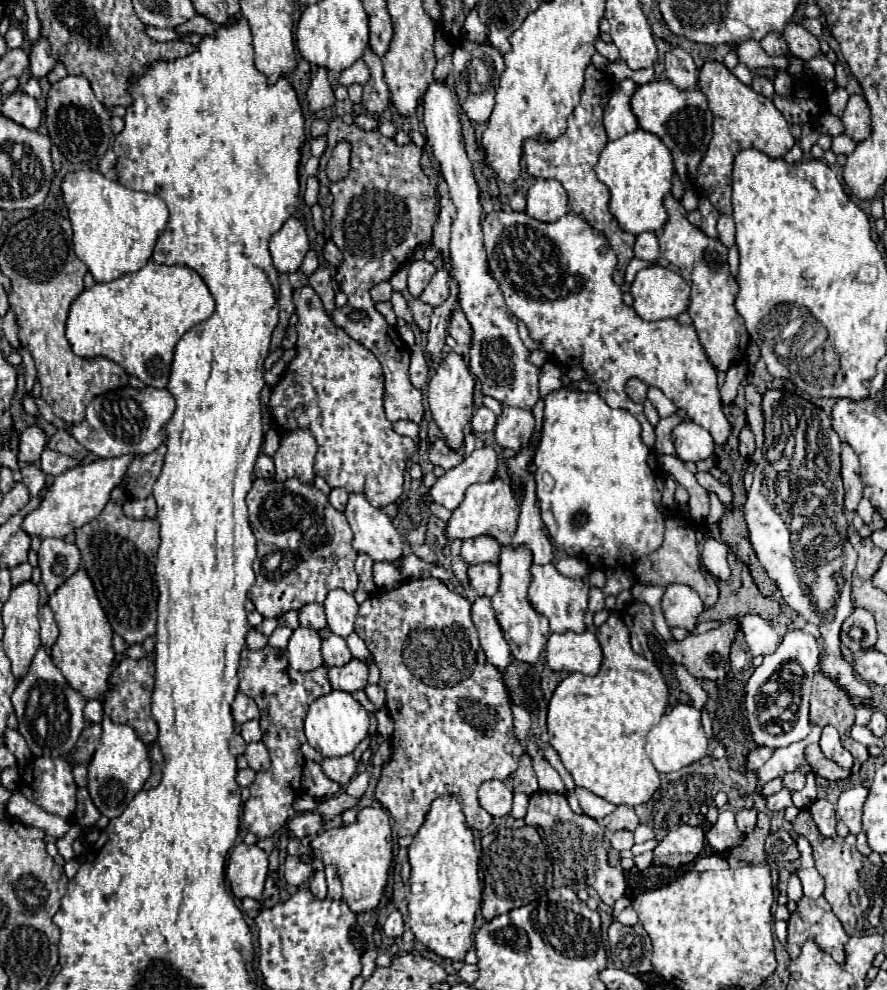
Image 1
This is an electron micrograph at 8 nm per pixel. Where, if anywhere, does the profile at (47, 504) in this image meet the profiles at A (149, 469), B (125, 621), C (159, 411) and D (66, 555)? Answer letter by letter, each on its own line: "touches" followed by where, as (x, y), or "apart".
A: touches (127, 466)
B: touches (93, 518)
C: touches (113, 456)
D: touches (52, 537)

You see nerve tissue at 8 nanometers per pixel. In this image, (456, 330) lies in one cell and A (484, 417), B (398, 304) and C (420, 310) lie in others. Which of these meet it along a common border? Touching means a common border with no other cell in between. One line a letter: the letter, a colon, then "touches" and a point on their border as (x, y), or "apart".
A: apart
B: apart
C: apart

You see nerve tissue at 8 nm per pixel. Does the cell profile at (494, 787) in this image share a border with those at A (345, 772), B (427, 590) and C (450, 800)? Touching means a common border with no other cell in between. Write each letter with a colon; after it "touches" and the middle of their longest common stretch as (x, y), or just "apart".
A: apart
B: touches (477, 796)
C: apart

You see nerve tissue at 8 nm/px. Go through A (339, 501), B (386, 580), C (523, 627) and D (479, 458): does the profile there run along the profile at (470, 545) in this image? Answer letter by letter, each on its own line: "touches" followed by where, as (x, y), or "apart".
A: apart
B: apart
C: touches (499, 554)
D: apart

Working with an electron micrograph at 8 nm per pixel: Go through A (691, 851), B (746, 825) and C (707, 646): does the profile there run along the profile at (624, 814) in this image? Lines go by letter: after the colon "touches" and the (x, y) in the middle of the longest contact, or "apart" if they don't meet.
A: apart
B: apart
C: apart

